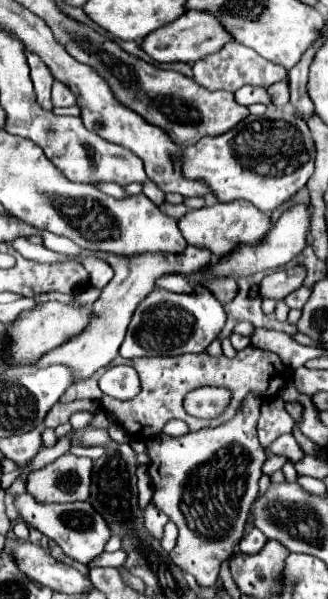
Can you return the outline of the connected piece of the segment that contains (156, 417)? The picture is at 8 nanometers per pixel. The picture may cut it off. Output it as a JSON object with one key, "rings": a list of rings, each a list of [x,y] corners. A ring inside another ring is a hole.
{"rings":[[[248,345],[246,349],[238,351],[232,359],[226,357],[226,355],[212,357],[208,353],[186,353],[186,355],[178,355],[178,357],[138,357],[134,359],[116,357],[108,367],[122,364],[134,367],[140,375],[142,391],[136,395],[136,399],[116,401],[108,395],[102,395],[102,391],[98,387],[98,377],[104,373],[104,369],[100,369],[90,379],[68,387],[60,401],[68,403],[68,401],[74,401],[74,399],[98,399],[102,403],[102,407],[118,419],[118,423],[128,431],[130,437],[142,437],[144,435],[144,439],[154,437],[156,433],[160,433],[164,423],[170,421],[170,419],[186,421],[190,431],[200,431],[204,427],[212,427],[212,421],[220,421],[220,425],[222,425],[222,423],[230,421],[236,415],[236,411],[240,409],[246,395],[252,393],[260,399],[266,399],[266,397],[278,395],[282,391],[282,387],[290,381],[290,373],[286,371],[280,357],[272,351],[266,351],[266,349],[260,349],[260,347],[254,347],[254,345]],[[202,385],[224,385],[226,389],[232,391],[232,401],[230,401],[228,409],[218,419],[212,419],[212,421],[198,419],[198,417],[188,415],[182,407],[184,395],[188,391],[196,389],[196,387],[202,387]]]}

